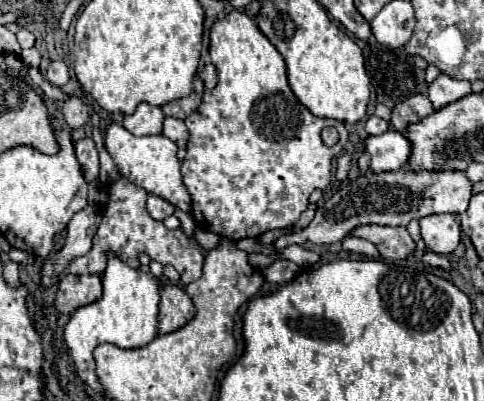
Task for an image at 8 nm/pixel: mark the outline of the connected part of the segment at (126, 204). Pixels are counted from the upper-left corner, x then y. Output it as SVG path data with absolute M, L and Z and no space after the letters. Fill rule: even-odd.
M120 176L118 180L114 180L106 186L106 194L108 194L108 200L100 208L102 222L92 238L92 250L88 254L84 254L82 258L72 260L72 264L68 268L72 274L102 274L106 270L106 252L112 250L124 264L131 268L140 268L138 256L148 254L152 260L156 260L164 266L172 264L180 272L182 284L190 284L200 278L202 266L204 266L202 248L196 242L192 242L180 228L168 230L162 222L154 220L148 214L148 210L146 210L148 192L146 190L134 186L128 178Z

